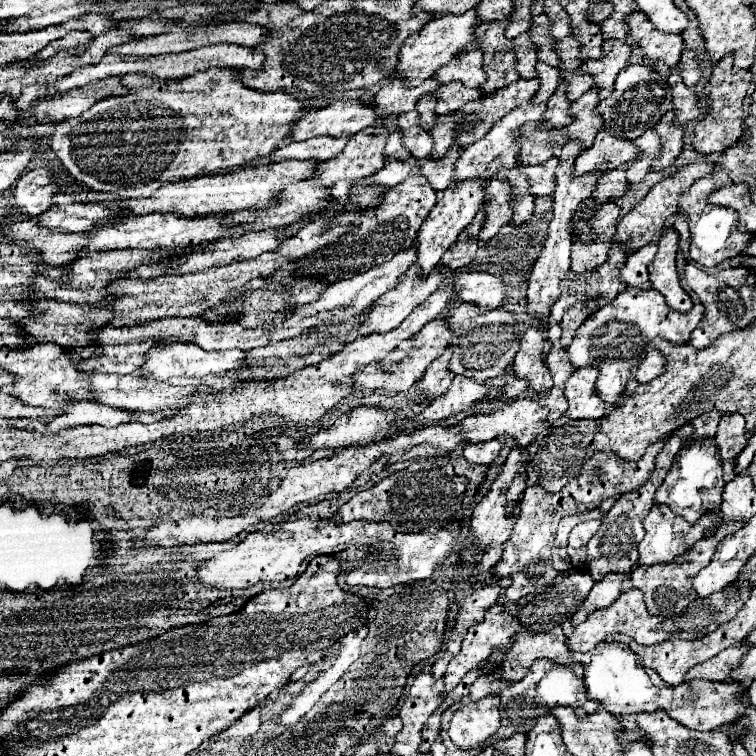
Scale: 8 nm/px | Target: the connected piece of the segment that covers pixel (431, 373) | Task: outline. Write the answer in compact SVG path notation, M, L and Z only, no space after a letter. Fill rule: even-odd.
M446 348L444 354L440 354L428 368L426 374L422 376L422 390L426 394L426 398L436 398L444 392L448 392L452 380L454 380L454 372L448 372L448 360L452 356L452 348Z

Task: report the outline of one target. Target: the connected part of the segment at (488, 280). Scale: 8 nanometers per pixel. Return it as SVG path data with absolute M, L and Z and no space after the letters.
M464 272L454 280L454 286L460 300L478 304L484 310L498 308L510 288L500 276L488 272Z

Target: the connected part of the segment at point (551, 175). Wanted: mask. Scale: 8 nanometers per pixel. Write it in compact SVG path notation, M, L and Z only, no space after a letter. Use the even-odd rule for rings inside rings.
M552 157L544 164L538 166L524 166L524 174L530 180L530 194L534 196L550 196L556 188L556 167L560 163L558 157Z

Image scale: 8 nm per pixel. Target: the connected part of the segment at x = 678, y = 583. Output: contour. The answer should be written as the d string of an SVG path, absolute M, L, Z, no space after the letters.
M730 522L728 526L720 526L712 536L708 538L702 538L694 544L694 548L690 552L686 552L684 556L680 556L678 560L670 562L670 564L656 564L656 566L638 566L634 572L632 572L632 584L634 588L640 588L644 592L644 602L646 602L646 608L650 614L654 616L674 616L674 614L680 614L688 604L690 604L690 596L692 596L692 578L710 564L710 558L716 550L716 544L726 538L728 534L734 534L740 526L744 526L744 522L740 524L734 524Z

